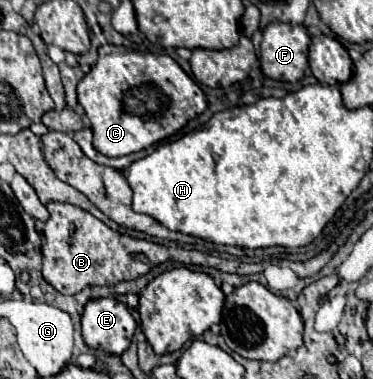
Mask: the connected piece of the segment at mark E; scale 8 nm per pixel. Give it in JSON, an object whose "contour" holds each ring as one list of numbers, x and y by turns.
{"contour":[[113,296,91,298,81,318,83,340,89,348,109,354,123,354,131,344,137,322,129,308]]}

